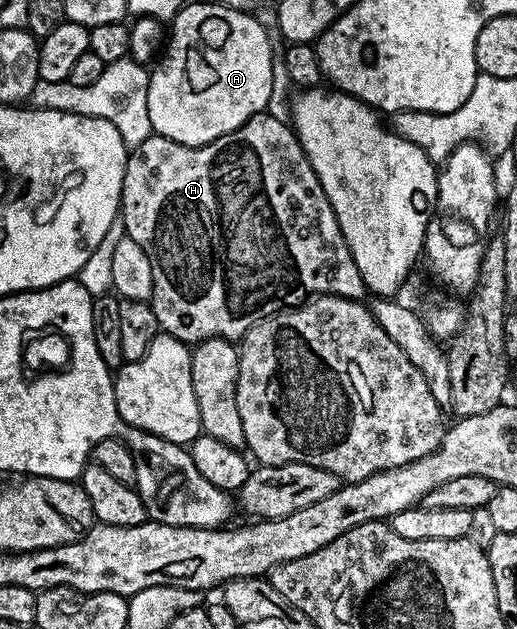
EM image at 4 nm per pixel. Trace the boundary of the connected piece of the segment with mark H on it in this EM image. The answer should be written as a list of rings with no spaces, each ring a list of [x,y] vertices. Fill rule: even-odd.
[[[259,114],[248,118],[248,122],[244,122],[244,126],[240,126],[236,130],[232,130],[228,134],[224,134],[220,138],[216,138],[210,144],[201,144],[198,148],[193,148],[187,144],[178,144],[174,140],[169,140],[163,136],[153,134],[147,138],[146,141],[140,142],[138,148],[133,149],[127,155],[126,158],[126,169],[124,170],[124,182],[122,183],[122,203],[120,205],[120,223],[124,229],[125,235],[130,236],[136,242],[140,242],[140,246],[148,254],[148,258],[152,262],[152,286],[154,287],[154,294],[152,297],[152,303],[154,306],[154,313],[158,319],[159,329],[165,335],[174,336],[178,340],[182,341],[183,344],[187,346],[193,346],[201,342],[201,340],[207,340],[208,338],[224,338],[225,340],[233,340],[235,342],[241,341],[242,337],[246,335],[246,331],[253,326],[260,318],[265,316],[271,316],[273,312],[280,312],[283,308],[287,307],[288,301],[286,300],[290,296],[290,272],[295,276],[296,279],[302,283],[302,288],[306,294],[321,294],[324,296],[343,296],[345,300],[357,300],[361,301],[363,299],[362,295],[368,292],[364,278],[360,278],[360,270],[356,266],[356,262],[352,258],[352,254],[348,250],[346,245],[346,239],[344,234],[340,230],[338,225],[338,219],[336,214],[332,210],[332,206],[328,202],[328,198],[324,194],[324,186],[320,186],[320,178],[316,174],[316,170],[310,165],[310,159],[306,157],[305,150],[302,149],[302,144],[298,140],[297,135],[289,123],[286,124],[282,120],[277,120],[276,117],[270,116],[271,114]]]

